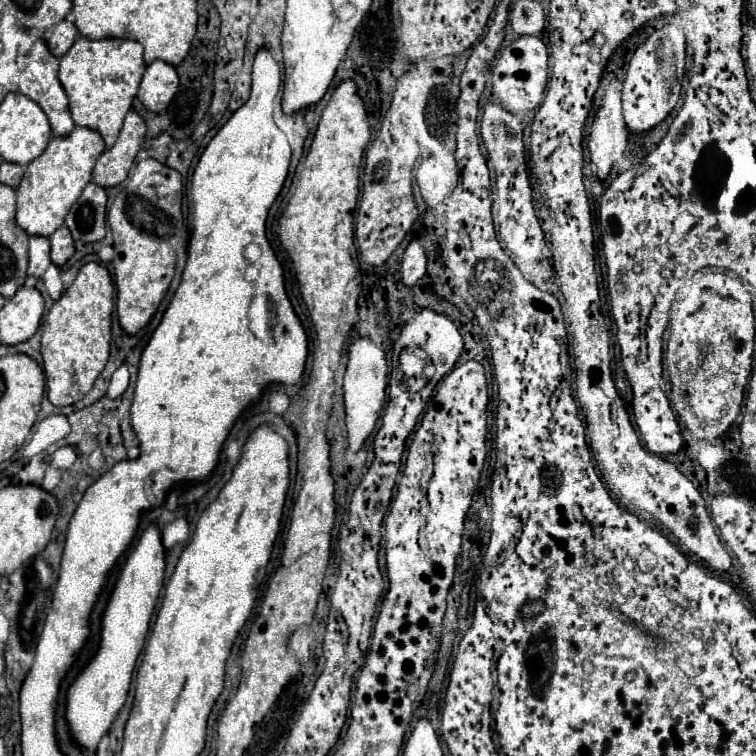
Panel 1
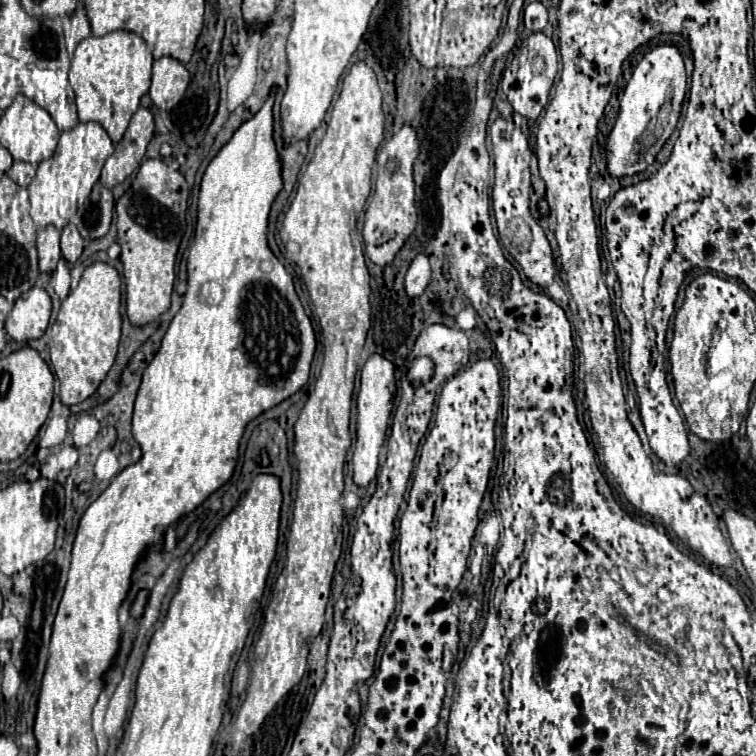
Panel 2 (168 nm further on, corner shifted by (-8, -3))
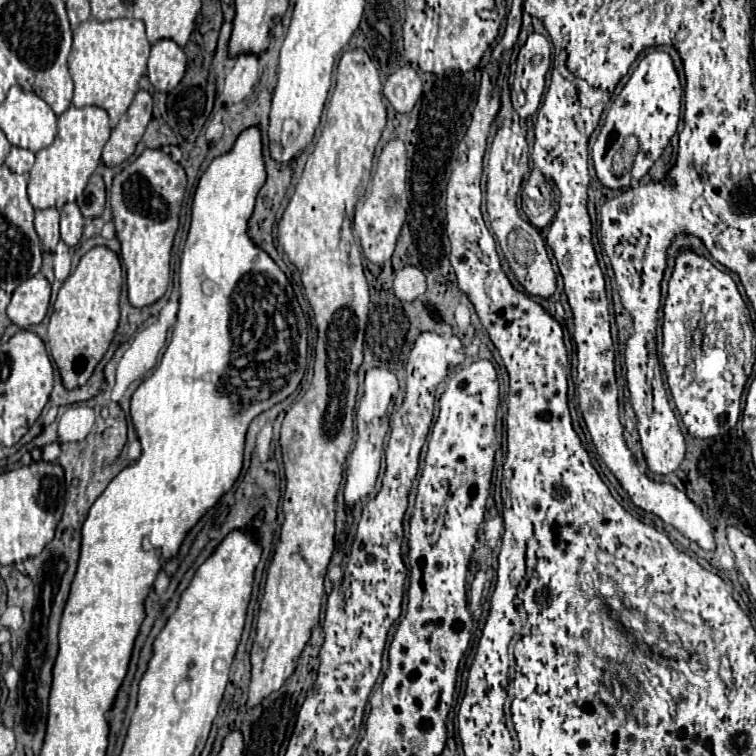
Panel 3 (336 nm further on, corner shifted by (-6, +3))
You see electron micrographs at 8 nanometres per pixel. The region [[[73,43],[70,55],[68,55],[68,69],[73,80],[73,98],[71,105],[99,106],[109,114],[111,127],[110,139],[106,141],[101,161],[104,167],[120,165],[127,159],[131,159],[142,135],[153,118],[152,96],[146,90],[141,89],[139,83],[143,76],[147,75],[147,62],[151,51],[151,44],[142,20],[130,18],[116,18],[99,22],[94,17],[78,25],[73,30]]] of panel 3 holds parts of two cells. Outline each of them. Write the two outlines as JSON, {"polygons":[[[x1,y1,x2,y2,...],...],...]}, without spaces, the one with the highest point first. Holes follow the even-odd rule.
{"polygons":[[[94,17,73,30,73,43,68,55,68,69,73,80,71,105,99,106,109,114,110,127,118,124,134,101,140,81,147,75,151,44,142,20,116,18,99,22]],[[146,90,136,91,128,111,121,116,118,124,111,127,110,139,106,141,101,161,104,167,120,165,131,159,142,135,153,118,152,96]]]}

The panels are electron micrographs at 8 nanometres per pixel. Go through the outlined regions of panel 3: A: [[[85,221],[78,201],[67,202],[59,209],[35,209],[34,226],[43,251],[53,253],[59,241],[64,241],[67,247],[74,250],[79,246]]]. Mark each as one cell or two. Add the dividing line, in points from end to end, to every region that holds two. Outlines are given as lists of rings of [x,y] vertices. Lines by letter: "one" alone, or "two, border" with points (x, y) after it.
A: two, border (59, 209), (58, 230), (61, 240)

